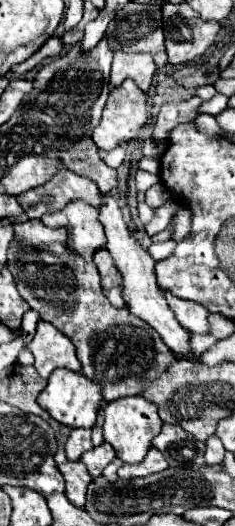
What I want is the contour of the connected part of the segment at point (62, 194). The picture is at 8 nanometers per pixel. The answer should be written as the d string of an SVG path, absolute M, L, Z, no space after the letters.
M59 171L45 185L21 193L17 199L29 219L39 219L43 213L49 213L55 207L61 209L77 199L83 199L93 207L101 207L101 193L97 185L73 171Z

